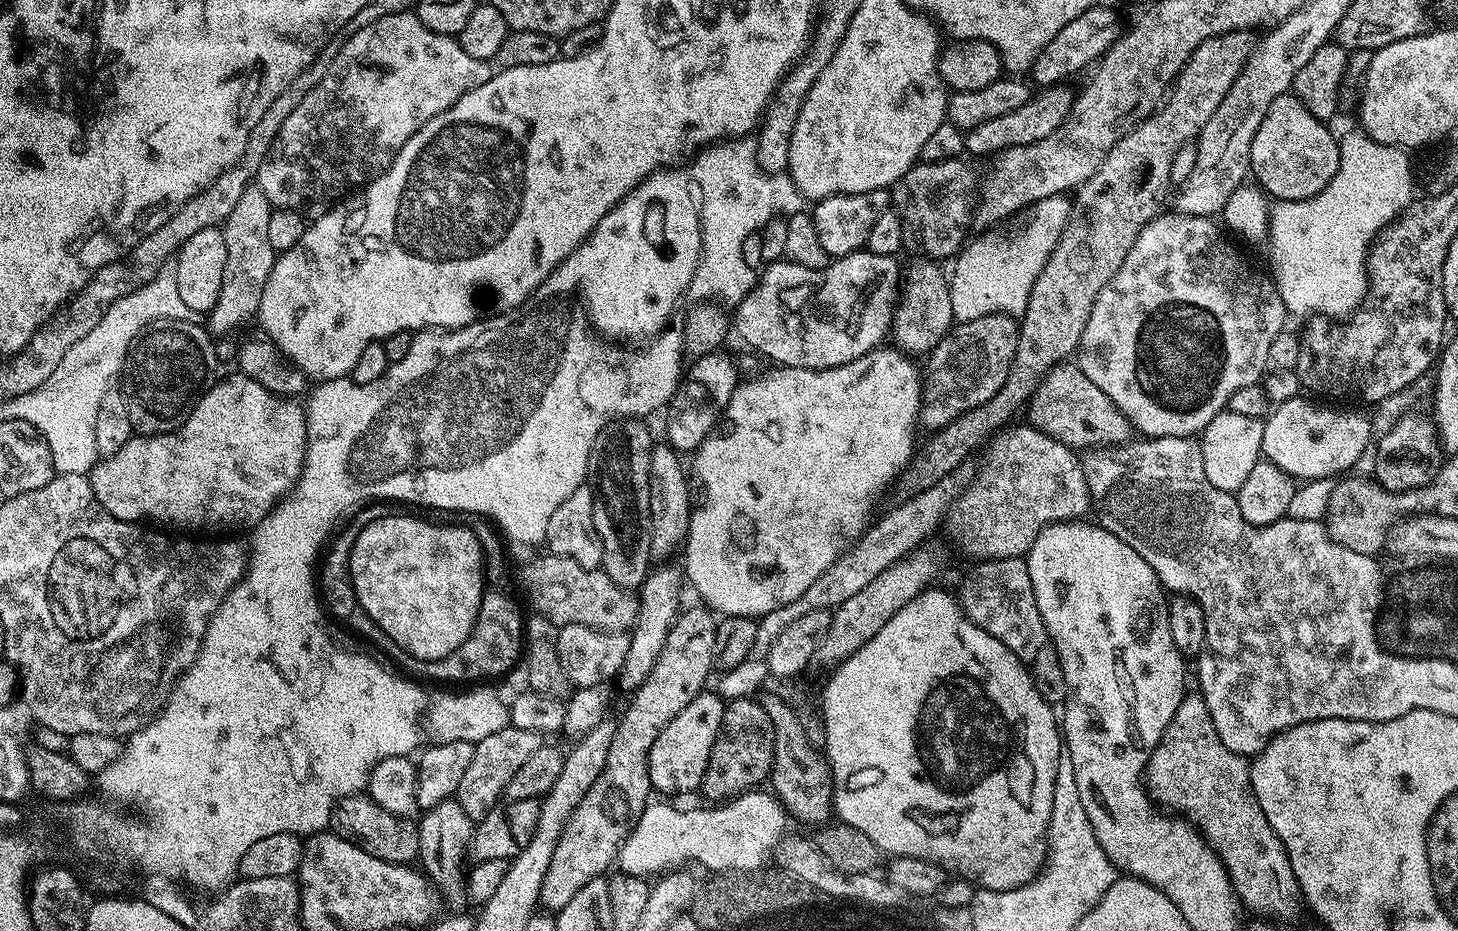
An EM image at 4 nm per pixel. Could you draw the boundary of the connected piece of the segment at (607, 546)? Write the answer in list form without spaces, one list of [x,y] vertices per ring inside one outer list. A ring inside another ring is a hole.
[[[640,418],[612,420],[594,438],[588,459],[587,479],[600,499],[594,526],[602,538],[602,571],[629,590],[639,589],[654,564],[650,554],[650,454],[654,437],[644,424]]]

